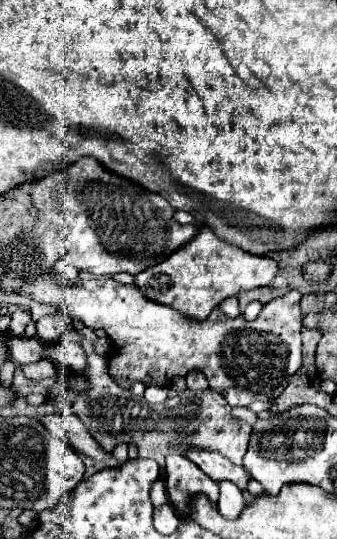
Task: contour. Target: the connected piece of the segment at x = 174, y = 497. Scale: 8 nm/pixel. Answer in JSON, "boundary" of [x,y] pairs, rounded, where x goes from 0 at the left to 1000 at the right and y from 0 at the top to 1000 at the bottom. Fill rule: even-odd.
{"boundary":[[[496,846],[490,850],[490,891],[496,891],[490,902],[496,902],[496,913],[501,913],[501,928],[513,931],[513,939],[525,942],[531,954],[555,950],[555,931],[579,917],[614,917],[626,931],[644,931],[644,924],[650,924],[644,894],[632,894],[591,865],[573,865],[573,857],[561,857],[555,850],[537,853],[531,846]]]}

